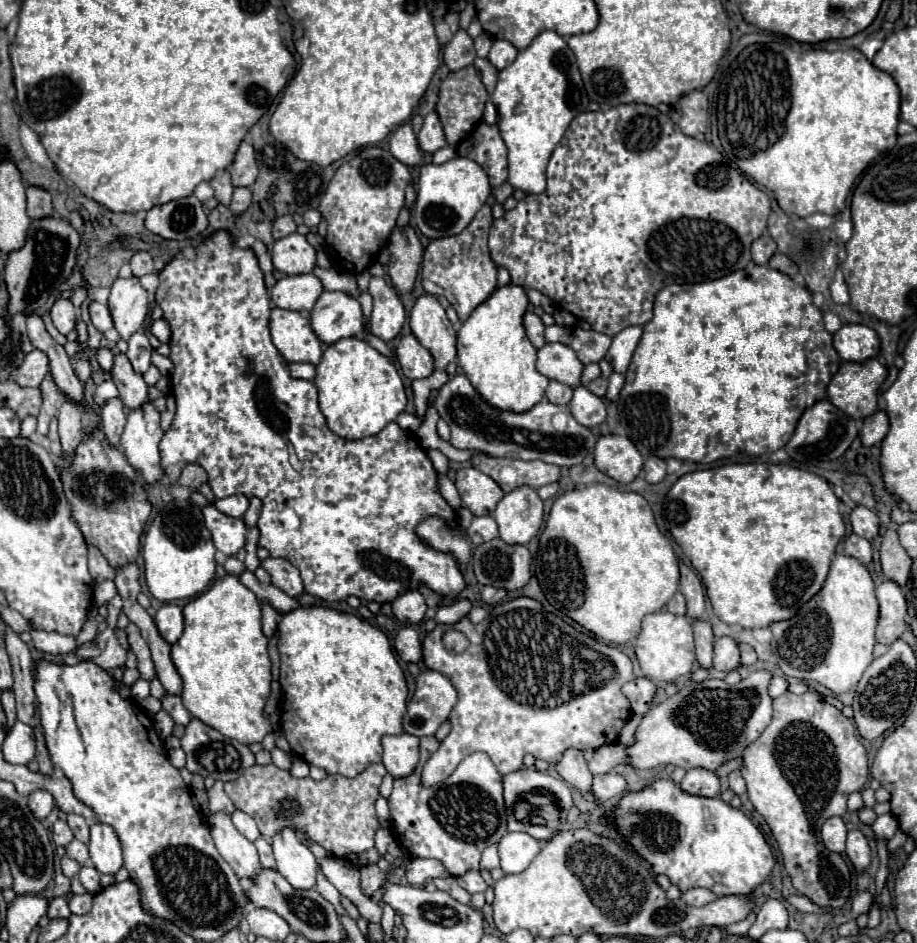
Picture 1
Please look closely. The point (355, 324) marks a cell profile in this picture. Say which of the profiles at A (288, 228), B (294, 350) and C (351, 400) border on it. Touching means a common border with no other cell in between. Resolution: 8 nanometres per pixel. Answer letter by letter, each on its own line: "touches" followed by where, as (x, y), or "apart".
A: apart
B: touches (313, 329)
C: touches (345, 337)

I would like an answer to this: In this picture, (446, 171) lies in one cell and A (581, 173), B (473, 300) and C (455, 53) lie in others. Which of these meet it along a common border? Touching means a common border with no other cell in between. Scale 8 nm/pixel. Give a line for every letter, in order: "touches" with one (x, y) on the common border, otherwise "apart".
A: apart
B: touches (463, 229)
C: apart

